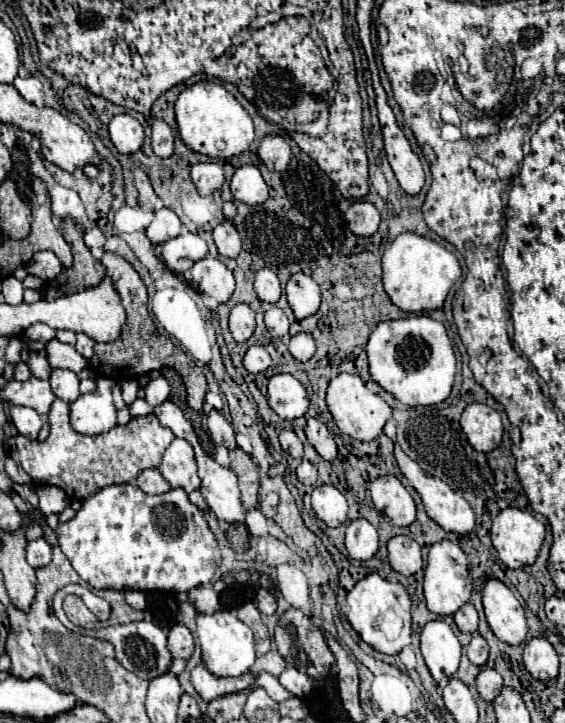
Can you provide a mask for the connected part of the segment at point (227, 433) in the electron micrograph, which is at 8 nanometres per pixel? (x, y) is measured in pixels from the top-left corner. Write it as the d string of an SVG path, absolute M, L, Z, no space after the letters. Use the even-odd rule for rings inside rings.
M212 409L208 413L208 431L212 435L212 441L216 445L224 445L228 449L234 449L236 447L236 433L232 429L232 423L224 417L222 411L218 409Z

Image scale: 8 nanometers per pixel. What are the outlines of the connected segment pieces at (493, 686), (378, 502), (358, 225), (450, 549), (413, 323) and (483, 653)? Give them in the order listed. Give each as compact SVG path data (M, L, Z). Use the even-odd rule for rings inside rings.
M482 667L480 673L478 673L478 677L476 677L476 689L478 689L478 693L480 693L482 699L494 701L494 697L502 689L502 677L500 677L500 673L496 673L496 669Z
M394 475L378 477L370 485L370 493L374 497L376 511L384 513L392 521L392 525L408 527L416 521L414 499Z
M354 201L346 211L346 223L358 237L370 237L378 231L380 211L368 201Z
M450 539L434 543L430 547L428 567L424 571L424 597L426 597L428 609L440 617L454 615L470 599L468 585L470 585L470 563L462 547Z
M428 315L382 321L372 331L366 351L372 379L404 405L436 405L442 403L452 391L456 375L456 355L452 341L448 339L446 327Z
M480 633L472 635L472 641L468 645L468 659L478 667L488 661L488 643L484 641L484 637L480 637Z

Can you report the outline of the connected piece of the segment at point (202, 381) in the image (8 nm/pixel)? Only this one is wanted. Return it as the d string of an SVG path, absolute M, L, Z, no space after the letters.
M106 251L102 257L102 263L106 267L106 273L112 277L114 287L118 291L118 295L122 297L122 305L126 307L126 325L122 329L122 337L120 341L112 341L112 343L96 343L94 347L94 355L90 359L90 367L102 375L106 375L108 379L114 381L126 381L128 377L138 377L144 375L144 369L162 369L162 367L172 367L180 373L186 391L188 391L188 405L196 411L202 409L204 403L204 393L206 393L206 377L202 373L202 369L194 363L192 357L188 357L178 345L172 343L170 337L164 335L164 339L158 337L158 329L148 313L148 289L140 277L140 273L118 253L110 253Z

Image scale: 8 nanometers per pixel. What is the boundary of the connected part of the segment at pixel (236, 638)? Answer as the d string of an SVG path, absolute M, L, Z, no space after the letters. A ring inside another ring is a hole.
M218 609L214 613L202 613L196 615L196 633L198 643L202 647L202 663L218 677L238 677L244 671L248 671L256 661L256 649L254 649L254 633L244 621L236 617L230 609Z

